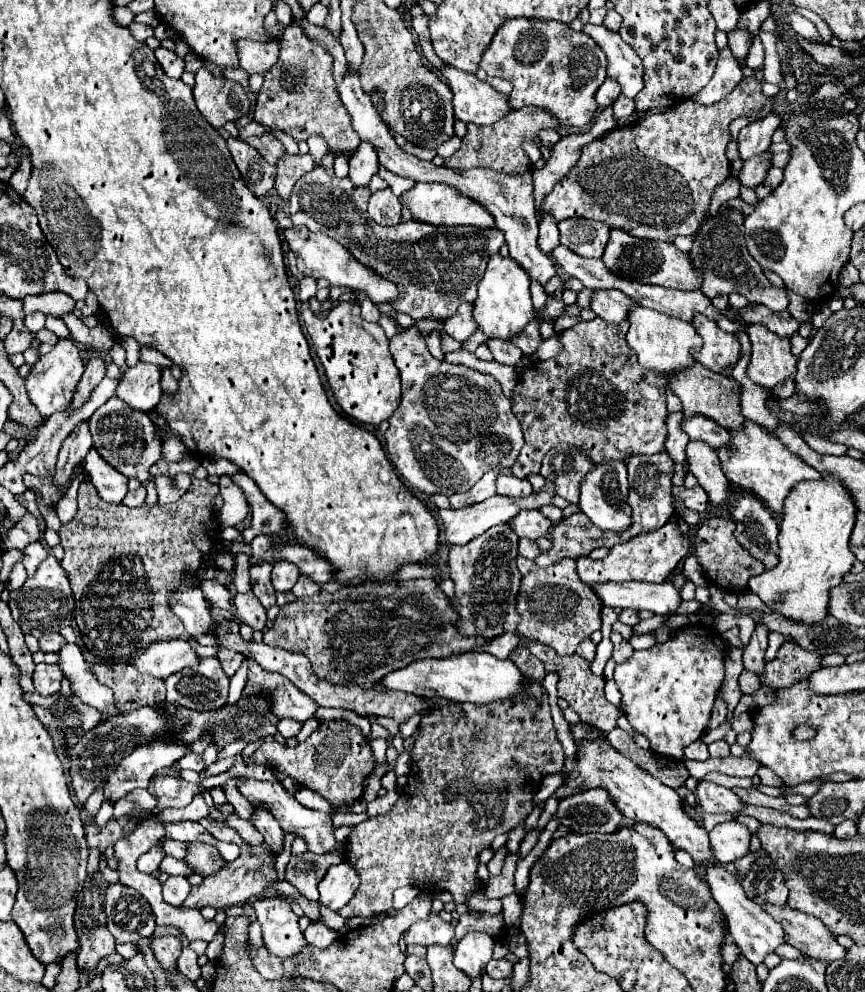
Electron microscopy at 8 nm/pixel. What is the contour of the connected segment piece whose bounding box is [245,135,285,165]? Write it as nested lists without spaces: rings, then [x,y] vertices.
[[[263,135],[263,137],[247,137],[245,139],[251,147],[255,147],[261,157],[265,157],[269,163],[277,165],[281,161],[281,155],[285,155],[283,143],[275,135]]]

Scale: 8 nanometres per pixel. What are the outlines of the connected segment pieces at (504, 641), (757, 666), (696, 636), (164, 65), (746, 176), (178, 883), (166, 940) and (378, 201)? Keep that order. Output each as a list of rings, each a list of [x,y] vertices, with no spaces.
[[[505,633],[505,635],[501,635],[501,637],[497,637],[491,645],[485,645],[485,647],[477,647],[475,651],[487,651],[487,653],[491,653],[491,655],[495,655],[495,657],[507,657],[507,655],[511,655],[511,651],[515,649],[519,645],[519,635],[511,635],[511,633]]]
[[[757,625],[751,643],[743,649],[743,667],[751,673],[755,673],[757,677],[763,673],[765,669],[765,649],[767,649],[767,627]]]
[[[701,623],[685,625],[667,643],[635,651],[629,661],[615,667],[615,683],[623,695],[623,711],[627,713],[629,723],[651,741],[655,753],[673,759],[683,759],[683,747],[699,739],[703,729],[707,727],[717,691],[723,683],[723,675],[725,675],[725,641],[713,627]]]
[[[157,47],[155,49],[155,57],[157,57],[157,61],[159,61],[159,65],[161,65],[161,69],[165,71],[167,77],[175,77],[175,79],[181,77],[181,73],[183,73],[183,59],[179,59],[173,51]]]
[[[765,151],[763,155],[747,159],[743,169],[741,169],[741,175],[739,175],[741,185],[757,187],[761,183],[761,179],[765,179],[765,171],[769,171],[769,167],[773,165],[771,163],[771,155],[773,155],[771,151]]]
[[[169,877],[163,883],[163,897],[169,905],[181,905],[191,891],[191,885],[185,877]]]
[[[159,937],[151,941],[155,959],[165,967],[169,973],[177,973],[177,955],[181,953],[181,941],[177,937]]]
[[[389,187],[377,191],[369,199],[367,213],[377,225],[397,225],[401,219],[401,199],[395,197]]]

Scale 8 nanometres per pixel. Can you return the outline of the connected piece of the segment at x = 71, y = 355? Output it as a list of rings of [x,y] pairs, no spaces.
[[[59,339],[55,343],[55,347],[47,355],[43,355],[31,367],[31,373],[25,377],[25,389],[27,389],[31,403],[39,409],[39,413],[43,417],[49,417],[57,411],[65,411],[71,403],[71,397],[75,393],[75,387],[77,387],[83,371],[85,371],[85,361],[81,359],[77,345],[69,339]]]

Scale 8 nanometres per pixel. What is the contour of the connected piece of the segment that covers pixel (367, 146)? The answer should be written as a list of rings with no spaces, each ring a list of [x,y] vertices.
[[[361,143],[357,147],[357,153],[349,159],[349,179],[353,185],[363,187],[369,183],[369,179],[377,173],[379,161],[375,147],[371,143]]]

